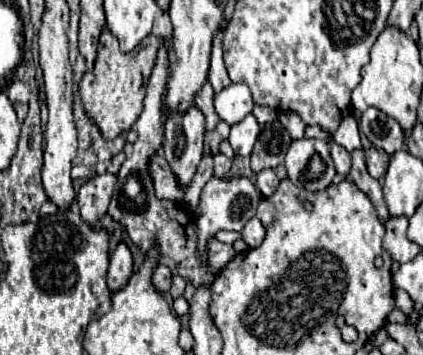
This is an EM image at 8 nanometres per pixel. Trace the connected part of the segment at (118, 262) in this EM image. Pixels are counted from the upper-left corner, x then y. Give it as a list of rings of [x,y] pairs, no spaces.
[[[120,243],[110,259],[110,269],[108,269],[108,289],[114,293],[118,289],[122,289],[130,275],[134,271],[134,263],[132,263],[132,255],[130,255],[130,249]]]

